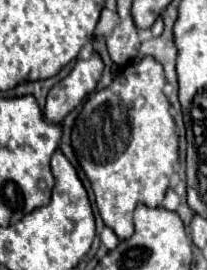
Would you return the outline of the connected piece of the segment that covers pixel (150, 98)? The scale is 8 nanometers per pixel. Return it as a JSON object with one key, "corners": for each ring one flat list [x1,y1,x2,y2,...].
{"corners":[[153,57,135,59,113,79,109,87,89,95,71,131,71,147,91,183,99,215,103,223,111,227,121,241,133,235,133,209,137,207,137,201,145,203,151,209,159,207,165,197,165,191,169,189,171,175,175,173,177,135,173,117,169,115,169,101,161,91,163,85,165,75,161,63,157,63]]}

